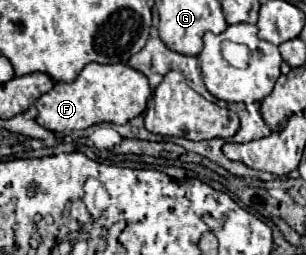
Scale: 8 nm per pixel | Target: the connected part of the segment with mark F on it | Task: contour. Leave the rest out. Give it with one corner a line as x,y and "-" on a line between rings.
88,64
74,82
56,82
54,88
42,94
34,108
38,110
36,122
52,132
72,132
100,124
126,124
146,110
150,98
148,78
126,64

